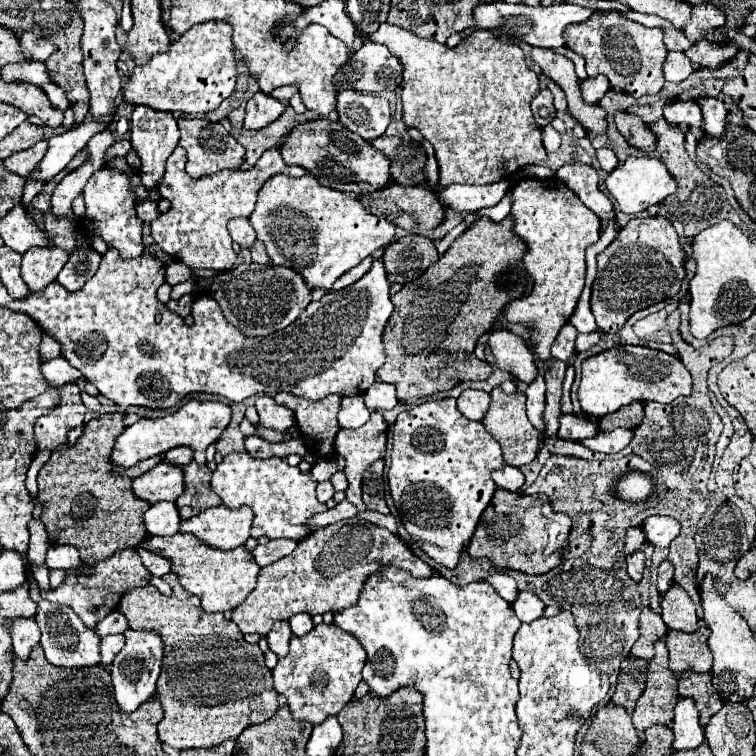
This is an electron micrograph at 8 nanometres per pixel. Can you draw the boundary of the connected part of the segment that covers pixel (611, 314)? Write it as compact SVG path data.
M633 217L623 229L619 229L613 243L597 255L591 311L599 331L617 333L633 313L675 297L687 275L685 259L687 253L683 251L679 235L667 217Z

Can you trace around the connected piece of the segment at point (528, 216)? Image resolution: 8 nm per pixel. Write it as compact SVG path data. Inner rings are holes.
M521 179L511 191L515 217L515 233L525 239L527 253L523 257L527 273L533 277L533 291L529 297L515 299L507 305L507 317L511 323L531 323L533 347L529 351L535 355L539 375L525 389L527 395L527 417L537 427L539 433L545 431L543 411L545 411L545 361L551 359L551 343L555 341L559 329L569 321L579 301L581 289L585 285L585 249L599 239L601 221L587 209L581 199L563 183L551 179Z

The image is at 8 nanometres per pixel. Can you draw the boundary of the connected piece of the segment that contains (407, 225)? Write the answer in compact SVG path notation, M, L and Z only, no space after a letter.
M391 183L385 189L379 189L375 193L367 193L361 197L361 203L369 209L369 213L377 217L385 217L389 223L403 227L403 229L433 229L443 223L445 207L437 199L437 195L427 185L415 185L415 187L403 187L397 183Z

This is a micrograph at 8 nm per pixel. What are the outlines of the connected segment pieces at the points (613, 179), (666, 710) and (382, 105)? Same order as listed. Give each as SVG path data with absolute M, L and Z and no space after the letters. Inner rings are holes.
M629 157L625 163L617 165L617 169L609 173L605 185L609 193L617 199L621 211L627 215L637 215L647 207L661 203L665 197L669 197L677 189L677 181L673 179L673 175L655 157Z
M663 641L655 643L655 657L649 661L647 687L633 711L633 723L639 733L653 725L669 725L679 701L677 677L669 669L669 655Z
M343 89L339 93L337 113L347 129L367 141L381 137L391 123L391 107L385 97L365 95L353 89Z

